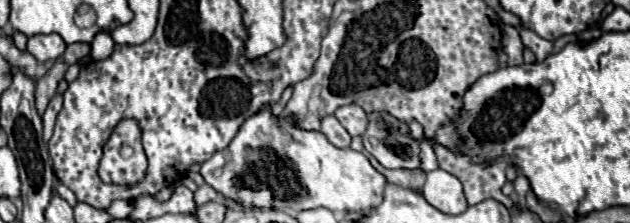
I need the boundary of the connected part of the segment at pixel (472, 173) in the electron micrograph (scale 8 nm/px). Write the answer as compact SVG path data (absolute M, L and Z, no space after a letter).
M433 145L433 147L439 159L439 167L447 173L453 173L463 183L463 193L469 205L477 205L485 199L495 199L503 203L505 207L513 207L513 199L503 195L501 191L501 187L507 181L505 179L505 167L507 167L505 159L497 159L491 165L487 163L473 165L469 157L465 155L455 155L439 145Z

